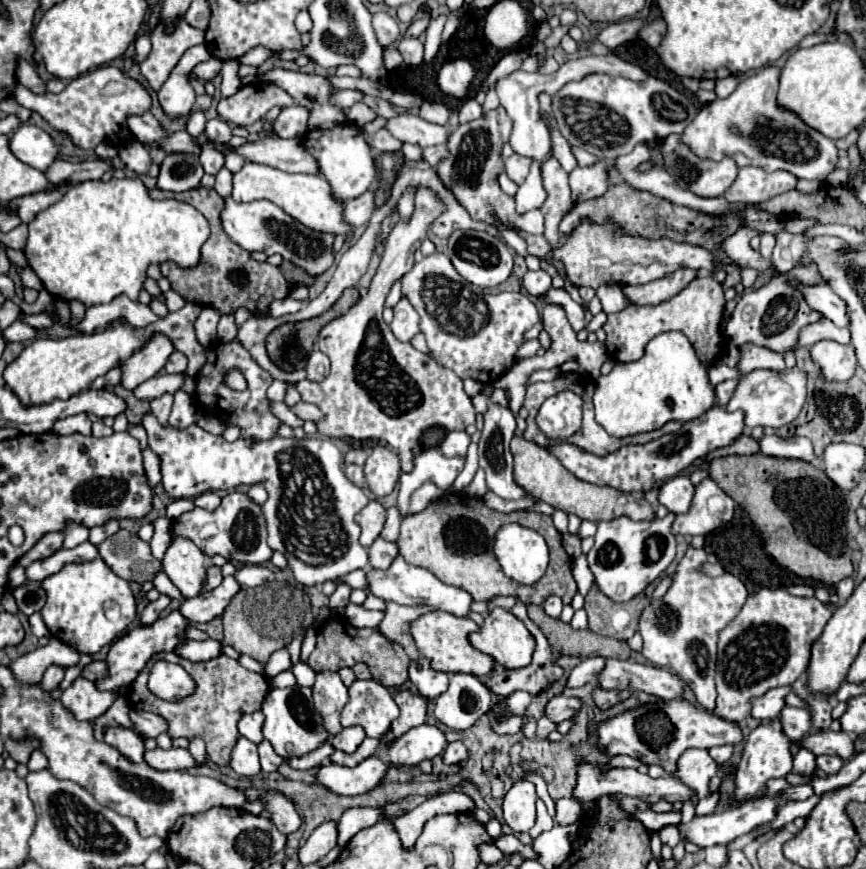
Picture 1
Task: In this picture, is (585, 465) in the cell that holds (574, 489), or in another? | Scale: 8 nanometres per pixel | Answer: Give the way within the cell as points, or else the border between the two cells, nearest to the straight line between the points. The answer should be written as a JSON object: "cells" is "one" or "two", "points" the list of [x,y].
{"cells":"two","points":[[548,449],[580,480],[599,484],[600,486],[611,486],[616,490],[620,490],[620,492],[644,495]]}

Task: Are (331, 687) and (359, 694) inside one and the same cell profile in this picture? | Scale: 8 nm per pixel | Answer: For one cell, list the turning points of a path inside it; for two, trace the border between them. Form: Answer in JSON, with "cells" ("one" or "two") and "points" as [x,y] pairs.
{"cells":"two","points":[[343,728],[343,726],[341,725],[341,715],[343,709],[346,707],[346,704],[349,700],[347,688]]}

